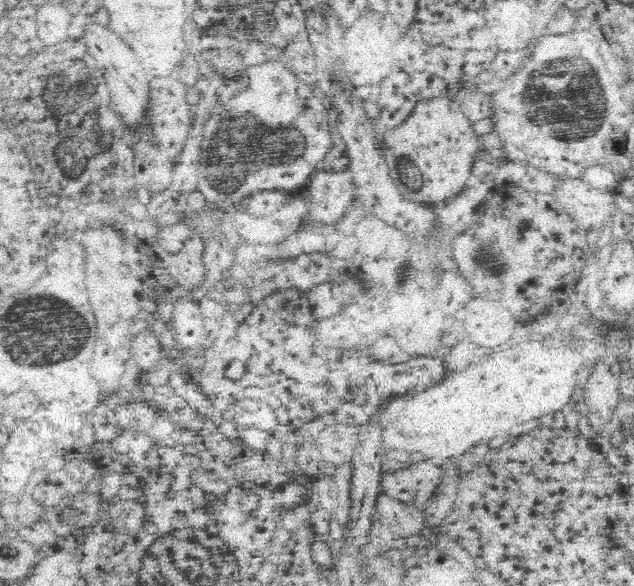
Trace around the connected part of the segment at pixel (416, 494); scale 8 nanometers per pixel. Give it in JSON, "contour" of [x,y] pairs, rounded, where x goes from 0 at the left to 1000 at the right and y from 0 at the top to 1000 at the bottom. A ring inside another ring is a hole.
{"contour":[[[659,780],[644,799],[628,805],[599,805],[596,845],[637,860],[670,865],[691,829],[691,788]]]}

